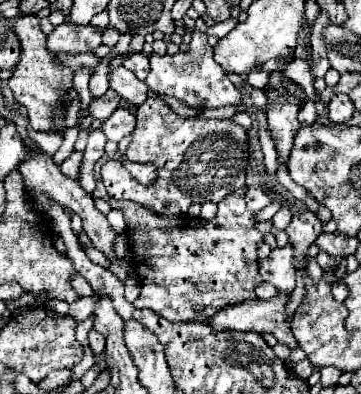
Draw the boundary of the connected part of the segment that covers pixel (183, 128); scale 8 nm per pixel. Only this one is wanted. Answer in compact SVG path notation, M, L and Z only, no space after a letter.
M148 97L138 107L138 125L132 133L130 147L126 151L128 161L138 163L154 163L158 167L158 179L154 185L144 187L136 183L136 179L120 165L120 161L106 161L102 165L102 183L106 189L118 187L118 199L130 199L154 209L160 215L184 215L192 203L220 203L226 195L244 187L246 167L248 167L248 131L234 123L232 119L200 119L200 117L180 117L176 115L162 99Z

